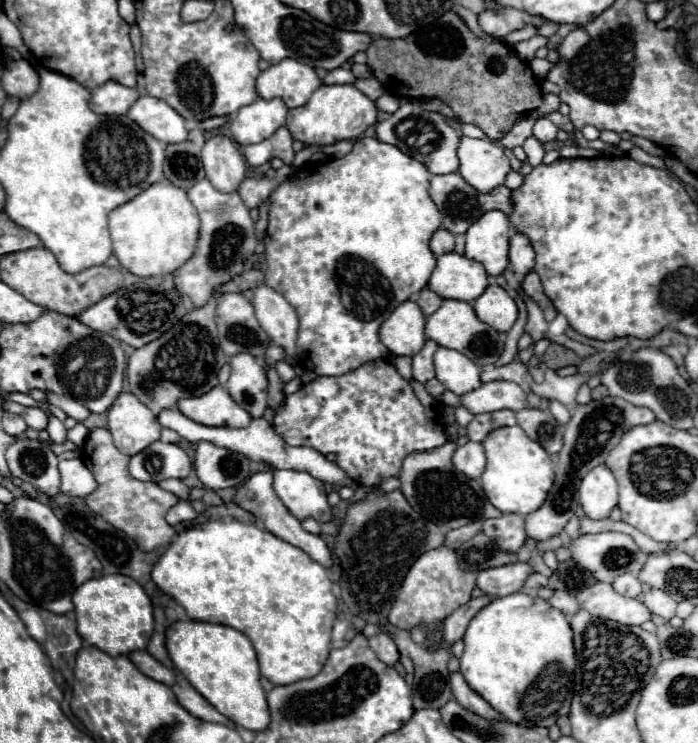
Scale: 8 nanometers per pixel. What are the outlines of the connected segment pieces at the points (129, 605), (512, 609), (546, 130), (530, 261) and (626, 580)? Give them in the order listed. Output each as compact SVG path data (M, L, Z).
M106 575L100 579L90 579L74 591L74 611L78 621L80 637L106 651L108 655L128 655L132 651L144 651L148 639L154 633L152 603L144 589L126 575Z
M522 591L492 599L472 617L464 635L464 645L460 673L466 683L508 721L524 727L550 727L560 715L568 715L572 701L572 673L576 667L572 629L566 615L556 611L546 599Z
M540 117L540 119L536 121L536 125L534 125L534 137L536 137L540 143L554 141L554 139L556 139L556 133L558 133L558 127L556 127L552 121L544 119L544 117Z
M516 231L510 237L510 265L522 275L534 269L534 249L524 233Z
M624 573L624 575L620 575L620 577L612 583L612 587L614 587L618 593L626 595L626 597L638 597L638 595L644 591L644 585L640 583L640 579L638 579L634 573Z

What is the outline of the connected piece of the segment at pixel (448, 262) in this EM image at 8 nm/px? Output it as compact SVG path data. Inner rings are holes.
M458 253L438 257L438 265L428 281L428 287L442 299L474 301L488 287L488 273L480 263Z

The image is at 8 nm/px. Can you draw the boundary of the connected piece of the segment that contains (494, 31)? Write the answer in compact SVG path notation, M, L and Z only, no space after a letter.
M502 9L502 11L482 11L478 15L478 25L482 27L482 31L490 33L496 39L504 39L510 31L522 29L526 25L534 25L534 27L542 27L546 23L546 19L540 19L538 15L528 15L524 11L516 11L516 9Z

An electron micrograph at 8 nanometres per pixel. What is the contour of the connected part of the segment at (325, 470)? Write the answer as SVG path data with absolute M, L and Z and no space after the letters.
M164 409L158 415L158 421L160 421L162 427L174 429L180 437L188 439L190 443L210 441L210 443L216 443L216 445L226 447L230 451L242 453L242 455L246 455L252 461L264 461L264 463L268 463L274 469L304 471L304 473L310 473L312 477L316 477L316 479L320 479L324 483L330 483L330 485L338 485L338 487L358 487L358 479L356 477L350 477L342 467L338 467L334 461L326 459L320 451L316 451L312 447L290 447L290 445L286 445L276 435L276 431L272 429L272 425L266 419L262 419L262 417L260 419L252 419L252 423L248 427L244 427L244 429L230 429L230 427L206 427L206 425L194 423L192 419L184 417L178 409Z

